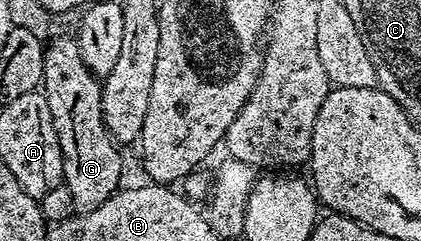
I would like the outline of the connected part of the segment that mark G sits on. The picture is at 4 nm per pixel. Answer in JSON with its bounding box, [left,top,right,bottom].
[41,36,123,216]

